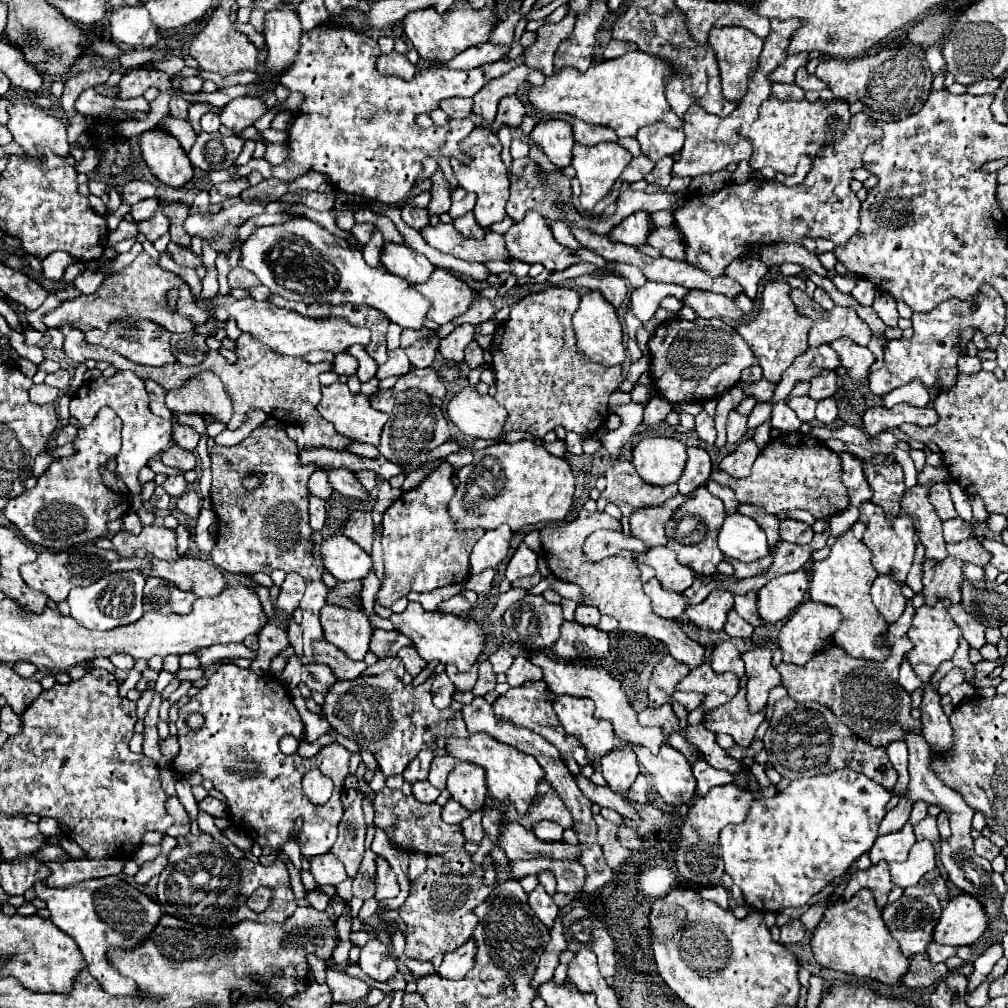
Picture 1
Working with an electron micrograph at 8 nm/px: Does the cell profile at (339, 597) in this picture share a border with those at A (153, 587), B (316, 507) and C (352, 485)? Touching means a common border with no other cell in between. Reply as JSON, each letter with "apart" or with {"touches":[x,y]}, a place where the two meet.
{"A":"apart","B":"apart","C":"apart"}

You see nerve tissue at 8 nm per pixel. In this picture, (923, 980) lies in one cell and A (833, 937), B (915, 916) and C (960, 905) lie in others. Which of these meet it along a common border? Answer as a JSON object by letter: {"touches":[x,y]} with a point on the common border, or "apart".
{"A":{"touches":[906,971]},"B":{"touches":[918,954]},"C":"apart"}

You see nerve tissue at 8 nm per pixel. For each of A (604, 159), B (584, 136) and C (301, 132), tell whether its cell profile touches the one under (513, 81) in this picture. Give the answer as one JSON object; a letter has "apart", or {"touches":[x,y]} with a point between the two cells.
{"A":"apart","B":"apart","C":{"touches":[498,77]}}

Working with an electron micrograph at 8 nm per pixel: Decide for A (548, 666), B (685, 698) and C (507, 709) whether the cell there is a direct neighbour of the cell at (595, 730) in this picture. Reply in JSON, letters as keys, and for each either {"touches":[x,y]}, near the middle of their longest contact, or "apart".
{"A":{"touches":[593,712]},"B":"apart","C":{"touches":[570,734]}}

